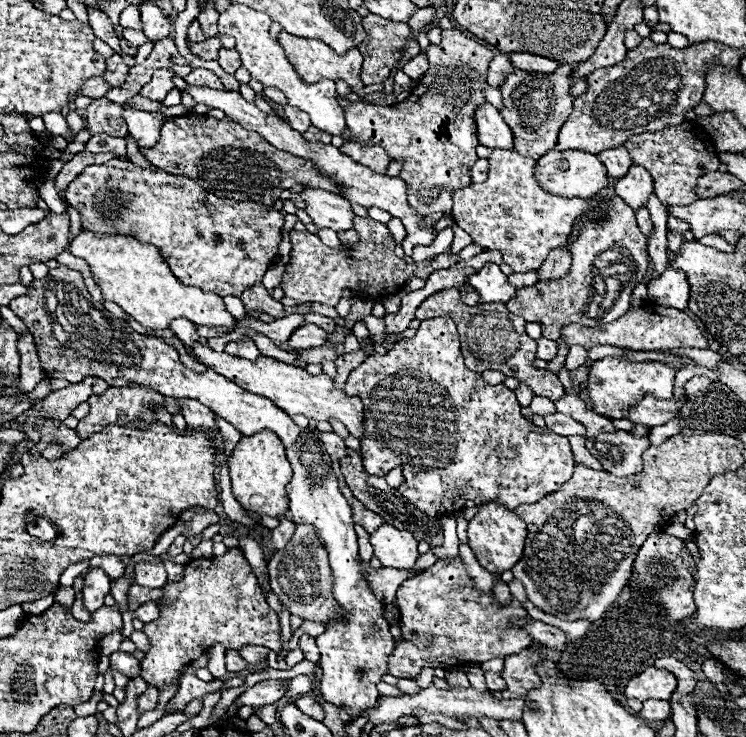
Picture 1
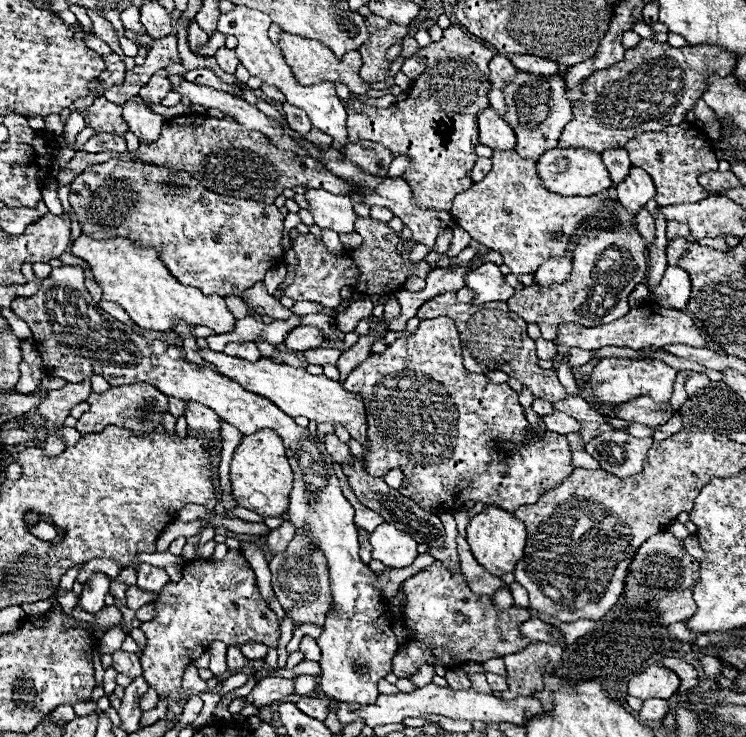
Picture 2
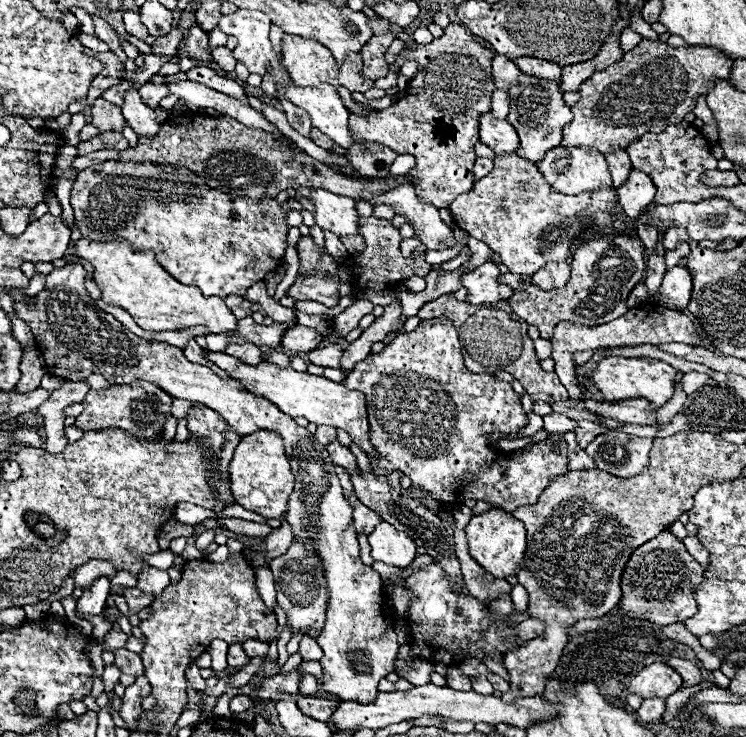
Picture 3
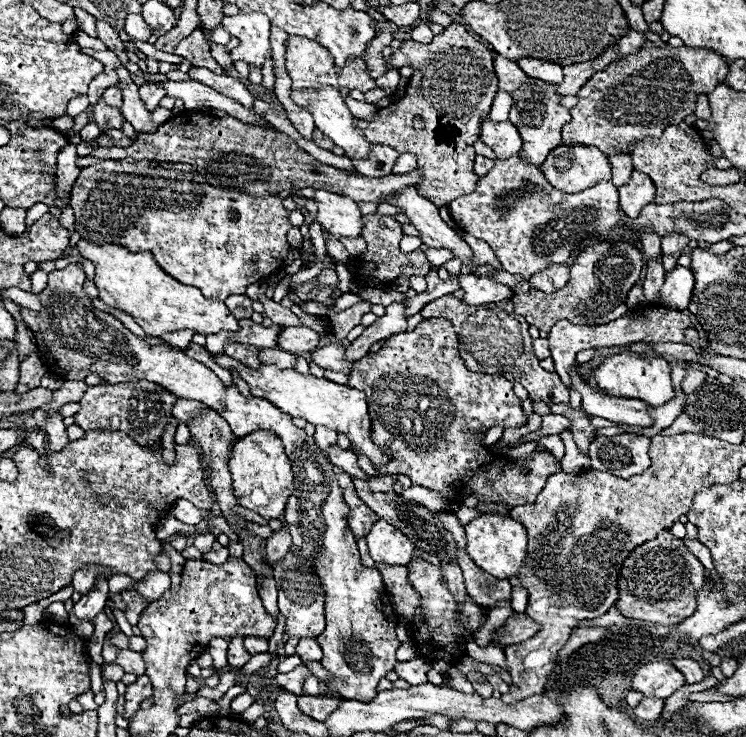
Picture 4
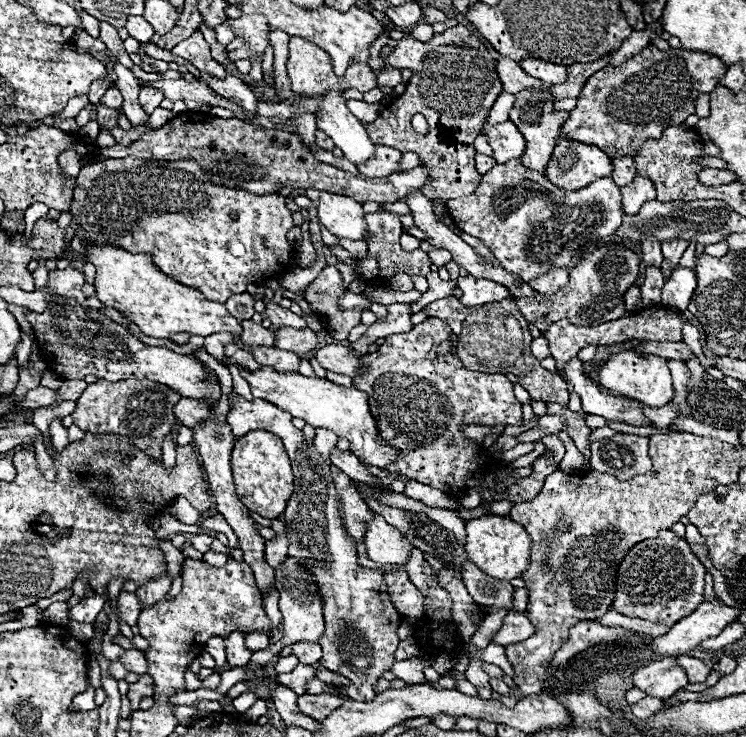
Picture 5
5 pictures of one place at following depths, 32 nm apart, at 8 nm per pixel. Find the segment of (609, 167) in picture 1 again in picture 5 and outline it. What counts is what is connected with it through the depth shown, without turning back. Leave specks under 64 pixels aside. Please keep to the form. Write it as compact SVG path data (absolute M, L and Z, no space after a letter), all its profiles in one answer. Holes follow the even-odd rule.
M620 156L620 158L612 158L612 166L614 166L614 172L612 172L612 178L616 184L620 186L628 186L636 174L636 168L634 168L634 160L632 156Z

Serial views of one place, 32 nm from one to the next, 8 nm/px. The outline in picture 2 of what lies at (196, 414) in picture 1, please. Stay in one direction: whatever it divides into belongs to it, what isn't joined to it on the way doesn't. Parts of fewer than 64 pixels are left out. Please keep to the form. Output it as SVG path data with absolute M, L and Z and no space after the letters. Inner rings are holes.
M194 400L186 402L184 416L186 416L186 422L188 422L188 430L208 434L208 440L212 444L216 444L220 440L220 418L208 406L196 404Z

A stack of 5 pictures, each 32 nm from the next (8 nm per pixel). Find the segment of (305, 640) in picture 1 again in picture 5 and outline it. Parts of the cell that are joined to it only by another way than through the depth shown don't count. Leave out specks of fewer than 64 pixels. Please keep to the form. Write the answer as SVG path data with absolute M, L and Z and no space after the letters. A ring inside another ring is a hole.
M296 642L292 646L292 654L298 656L302 664L314 664L320 662L322 658L322 648L318 644L308 644L308 642Z

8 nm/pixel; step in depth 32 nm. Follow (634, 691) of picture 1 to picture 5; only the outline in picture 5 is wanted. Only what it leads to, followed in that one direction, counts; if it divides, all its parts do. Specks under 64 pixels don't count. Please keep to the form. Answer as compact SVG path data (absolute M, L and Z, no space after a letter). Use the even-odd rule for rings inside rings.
M662 658L642 666L632 682L636 688L644 690L646 696L654 698L670 698L676 690L688 684L686 672L676 664L676 658Z

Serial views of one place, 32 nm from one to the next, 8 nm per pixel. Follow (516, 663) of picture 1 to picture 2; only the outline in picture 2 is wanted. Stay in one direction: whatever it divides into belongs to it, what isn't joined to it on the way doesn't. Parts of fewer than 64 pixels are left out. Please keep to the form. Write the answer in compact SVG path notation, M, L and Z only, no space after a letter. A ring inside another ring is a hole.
M532 642L524 650L504 656L508 690L502 694L502 698L510 700L518 696L532 696L532 692L542 690L544 682L542 682L540 670L546 664L552 664L552 668L556 668L562 652L564 652L564 646Z

